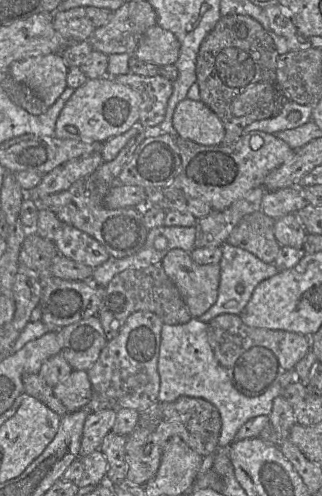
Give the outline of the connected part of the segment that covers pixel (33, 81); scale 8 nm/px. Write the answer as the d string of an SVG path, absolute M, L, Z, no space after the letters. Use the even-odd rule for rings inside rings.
M50 53L14 61L8 74L28 86L49 108L67 88L68 68L61 53Z

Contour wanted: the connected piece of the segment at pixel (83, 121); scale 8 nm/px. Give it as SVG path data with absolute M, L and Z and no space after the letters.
M106 75L88 79L84 85L74 89L65 103L56 121L54 136L59 139L105 143L139 122L140 105L140 95L128 86L117 83L112 77Z

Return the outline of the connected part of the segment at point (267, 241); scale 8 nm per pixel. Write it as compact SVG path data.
M261 211L245 216L232 230L226 242L273 264L282 247L274 235L275 219Z

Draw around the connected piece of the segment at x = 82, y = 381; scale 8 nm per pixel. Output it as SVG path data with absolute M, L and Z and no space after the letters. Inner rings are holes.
M73 370L54 388L55 397L64 405L68 413L86 407L93 395L92 385L86 371Z

